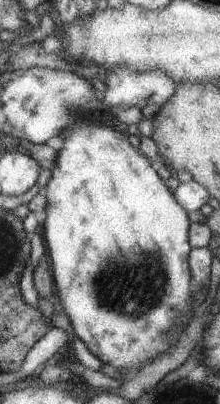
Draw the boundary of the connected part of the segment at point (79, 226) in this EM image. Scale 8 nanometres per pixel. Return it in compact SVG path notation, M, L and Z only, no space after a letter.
M81 120L77 122L74 126L69 127L65 131L65 136L62 137L65 140L65 146L60 151L60 155L57 161L57 166L53 169L53 177L46 188L46 194L49 201L49 206L47 207L47 211L43 214L43 231L47 244L47 248L49 250L48 256L51 258L51 262L53 263L53 273L55 274L55 280L57 286L59 288L62 306L67 312L67 315L71 318L74 333L77 334L86 344L89 350L99 358L103 363L109 363L115 368L122 368L124 372L128 369L136 369L142 368L146 363L151 362L157 356L160 356L163 352L166 352L171 346L176 343L176 339L172 341L165 336L165 332L170 329L180 317L183 316L183 313L189 309L191 305L191 297L194 294L193 288L193 269L190 265L191 253L194 250L194 246L191 244L191 228L193 226L192 220L190 220L189 211L177 200L175 196L174 188L170 188L170 184L160 176L160 172L154 168L154 164L150 162L150 158L146 157L139 148L136 148L134 144L132 144L132 140L130 140L129 134L124 134L124 132L120 132L120 130L116 130L116 128L112 128L112 126L108 126L108 124L102 124L102 122L96 122L96 120Z

